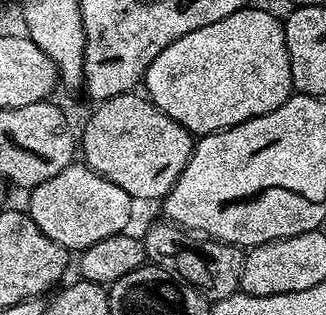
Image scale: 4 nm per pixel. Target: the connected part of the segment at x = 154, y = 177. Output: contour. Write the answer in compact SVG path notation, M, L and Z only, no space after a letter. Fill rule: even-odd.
M135 91L123 92L95 105L92 117L82 136L82 160L88 167L102 174L114 186L122 186L133 201L163 201L174 182L186 170L194 147L192 133L186 131L174 118L162 114L158 106Z

